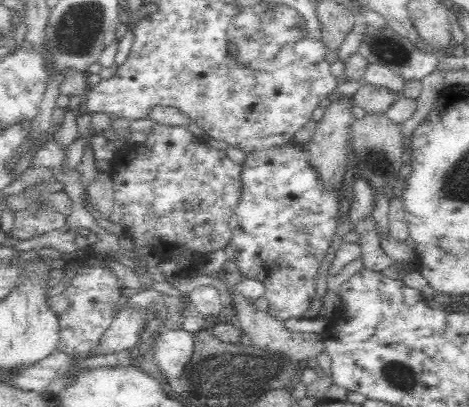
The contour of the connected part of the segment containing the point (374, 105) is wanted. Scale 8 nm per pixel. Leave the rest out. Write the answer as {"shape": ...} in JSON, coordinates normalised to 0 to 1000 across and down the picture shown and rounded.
{"shape":[[[770,201],[765,221],[753,233],[753,258],[783,278],[819,278],[855,236],[851,224]]]}

